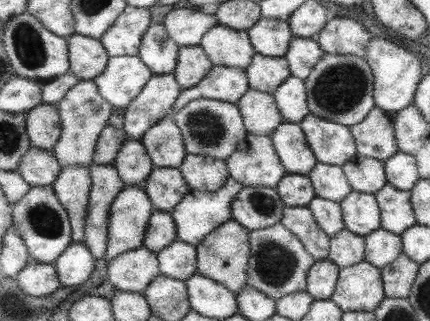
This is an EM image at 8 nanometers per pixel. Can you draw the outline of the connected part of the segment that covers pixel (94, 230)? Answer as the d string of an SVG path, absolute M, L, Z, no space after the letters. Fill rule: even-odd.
M92 163L93 176L89 217L85 227L85 243L97 259L106 261L109 248L109 219L117 195L127 186L113 164Z

